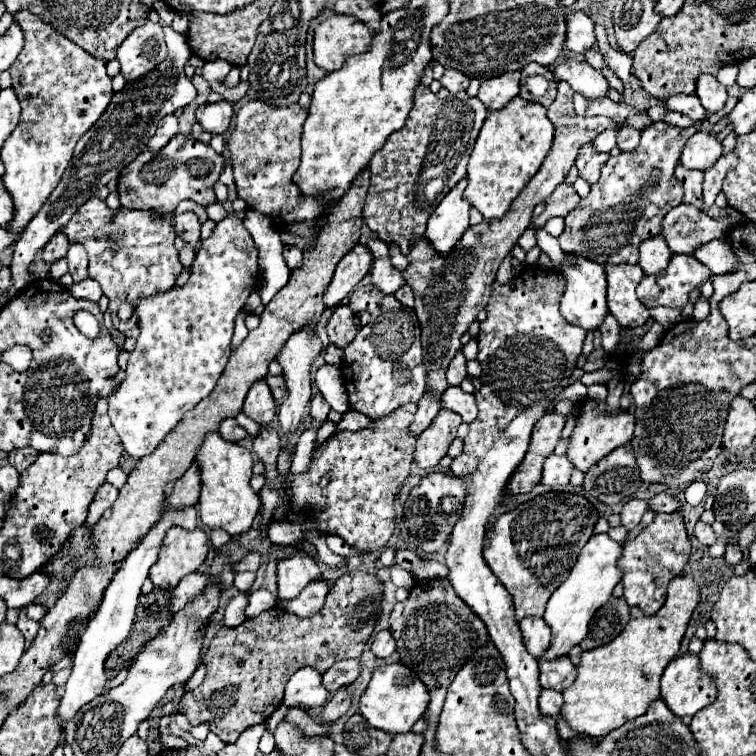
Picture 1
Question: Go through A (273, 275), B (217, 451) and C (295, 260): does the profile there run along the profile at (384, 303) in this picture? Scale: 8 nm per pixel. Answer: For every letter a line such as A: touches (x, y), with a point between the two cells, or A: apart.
A: apart
B: apart
C: apart

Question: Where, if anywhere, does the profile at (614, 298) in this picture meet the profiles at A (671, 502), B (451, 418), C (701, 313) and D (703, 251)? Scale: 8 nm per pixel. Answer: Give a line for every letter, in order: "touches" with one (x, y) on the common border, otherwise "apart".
A: apart
B: apart
C: apart
D: apart

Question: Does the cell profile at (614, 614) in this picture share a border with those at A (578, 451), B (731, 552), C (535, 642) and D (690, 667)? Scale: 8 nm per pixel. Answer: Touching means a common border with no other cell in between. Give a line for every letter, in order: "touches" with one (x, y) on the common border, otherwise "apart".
A: apart
B: apart
C: apart
D: apart

